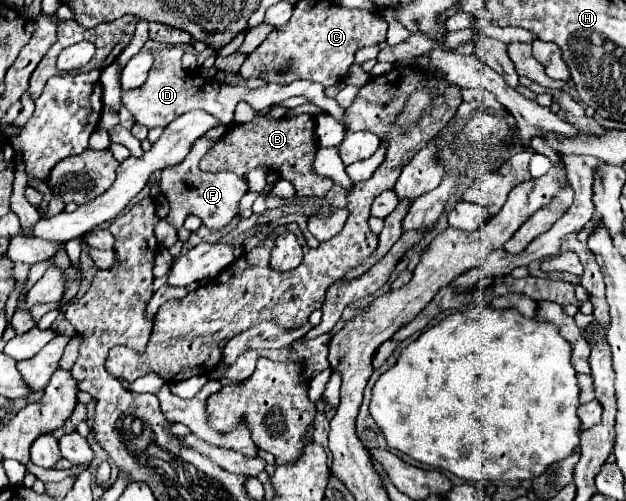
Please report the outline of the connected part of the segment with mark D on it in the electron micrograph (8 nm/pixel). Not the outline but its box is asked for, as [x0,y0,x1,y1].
[124,47,344,129]

